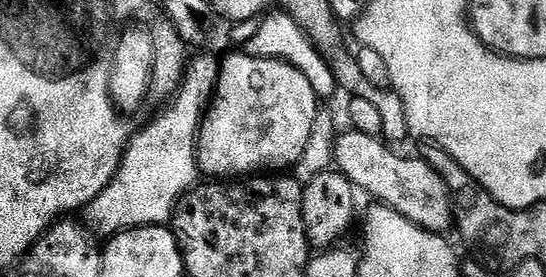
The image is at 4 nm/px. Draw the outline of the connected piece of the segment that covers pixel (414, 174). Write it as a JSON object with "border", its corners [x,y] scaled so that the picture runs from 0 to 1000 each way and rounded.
{"border":[[[639,469],[612,516],[612,581],[619,617],[641,646],[645,668],[687,711],[681,718],[720,751],[766,819],[797,841],[821,841],[819,830],[833,809],[832,726],[811,632],[773,570],[760,578],[731,563],[720,542],[725,538],[696,495]]]}

